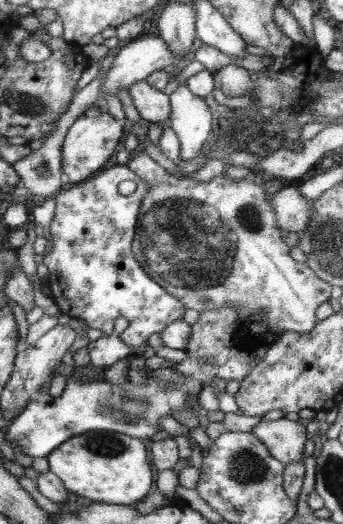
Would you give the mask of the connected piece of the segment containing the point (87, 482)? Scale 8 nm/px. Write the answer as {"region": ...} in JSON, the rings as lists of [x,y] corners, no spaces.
{"region":[[[95,430],[65,440],[47,455],[49,470],[56,474],[67,490],[90,502],[135,506],[149,495],[153,484],[153,468],[147,460],[143,440],[137,437]]]}

